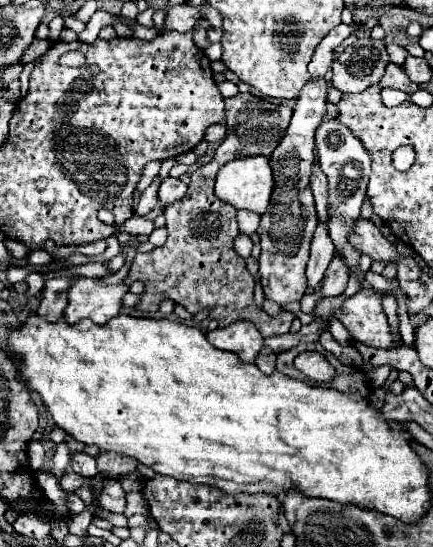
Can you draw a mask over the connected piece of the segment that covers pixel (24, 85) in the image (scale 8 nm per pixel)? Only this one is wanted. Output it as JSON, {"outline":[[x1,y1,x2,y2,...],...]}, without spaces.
{"outline":[[41,57,38,58,36,61,27,64,24,69,23,72,20,74,19,76,19,80,20,80,20,85,21,85,21,96,24,97,26,96,28,89,29,89,29,76,31,73,31,70,33,69,33,67,35,67,41,60]]}

